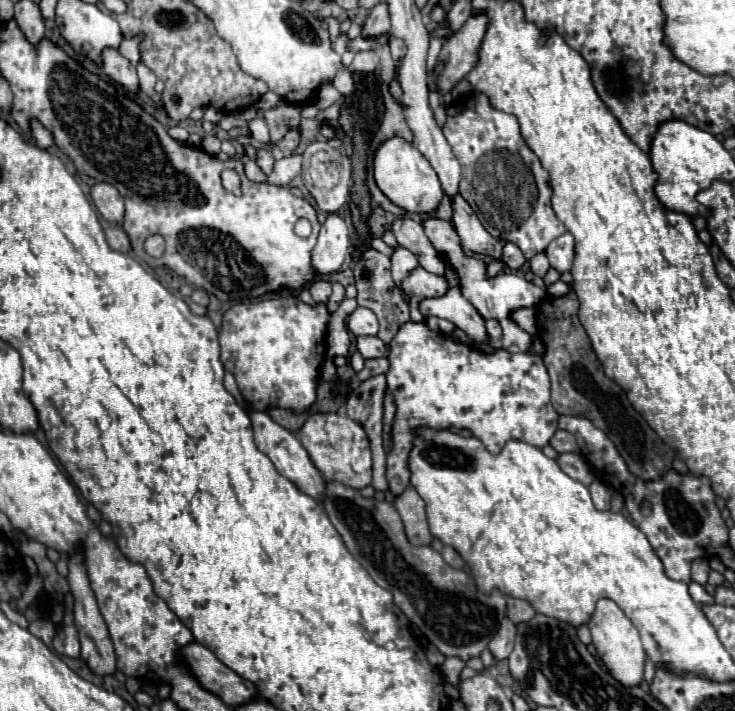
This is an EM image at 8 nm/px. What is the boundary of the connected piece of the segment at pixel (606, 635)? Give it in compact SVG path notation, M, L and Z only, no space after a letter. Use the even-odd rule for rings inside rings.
M600 599L596 611L588 623L592 633L592 643L598 651L598 657L610 671L614 679L618 679L624 687L636 687L644 679L644 647L640 641L638 629L632 621L622 613L622 609L612 599Z

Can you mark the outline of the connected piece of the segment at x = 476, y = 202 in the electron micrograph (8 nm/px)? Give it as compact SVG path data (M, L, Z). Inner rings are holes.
M474 93L454 103L454 113L444 125L444 137L462 165L460 195L470 203L492 237L518 245L524 257L532 259L552 239L566 233L564 223L550 205L548 171L522 139L514 115L494 109L484 93Z

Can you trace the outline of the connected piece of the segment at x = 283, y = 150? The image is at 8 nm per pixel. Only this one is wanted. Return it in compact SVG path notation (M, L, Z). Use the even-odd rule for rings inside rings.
M298 129L288 131L288 135L276 143L276 147L278 147L278 149L274 149L274 151L272 151L274 159L288 157L288 155L298 147L298 141L300 141L300 137L298 137Z

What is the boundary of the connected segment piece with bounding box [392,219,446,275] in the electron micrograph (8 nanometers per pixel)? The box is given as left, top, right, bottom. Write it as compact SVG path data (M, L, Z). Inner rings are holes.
M396 219L392 225L392 233L400 247L416 255L416 259L420 261L420 267L424 267L430 273L444 275L446 263L440 257L440 253L434 249L434 245L428 241L422 225L418 225L412 219Z

